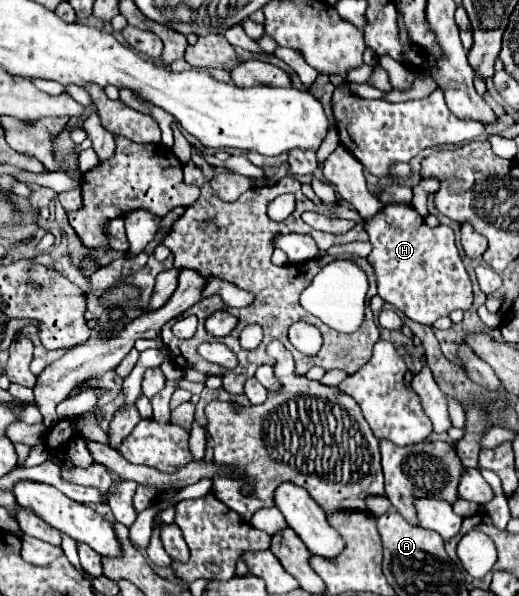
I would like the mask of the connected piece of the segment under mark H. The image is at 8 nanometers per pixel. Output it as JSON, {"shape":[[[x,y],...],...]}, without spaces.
{"shape":[[[388,204],[372,220],[366,220],[372,252],[370,264],[376,274],[378,296],[402,310],[420,324],[432,324],[452,310],[468,310],[472,304],[472,284],[454,244],[450,226],[428,228],[412,206]]]}

